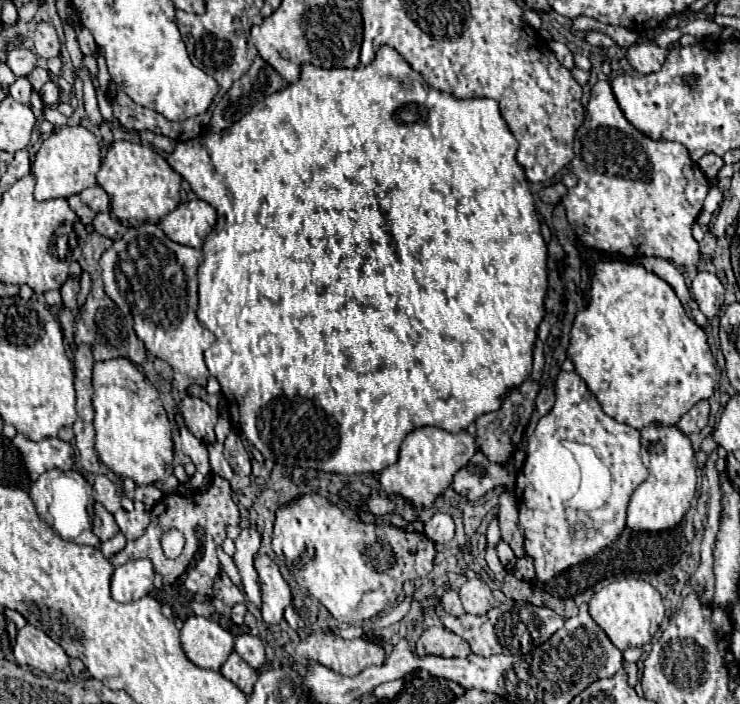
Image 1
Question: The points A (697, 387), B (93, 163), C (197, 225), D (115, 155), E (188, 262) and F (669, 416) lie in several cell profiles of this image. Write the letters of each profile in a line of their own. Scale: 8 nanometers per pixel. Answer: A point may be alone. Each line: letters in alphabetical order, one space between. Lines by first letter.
A F
B
C
D
E

